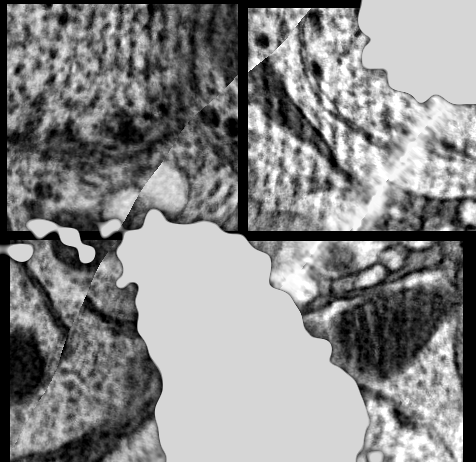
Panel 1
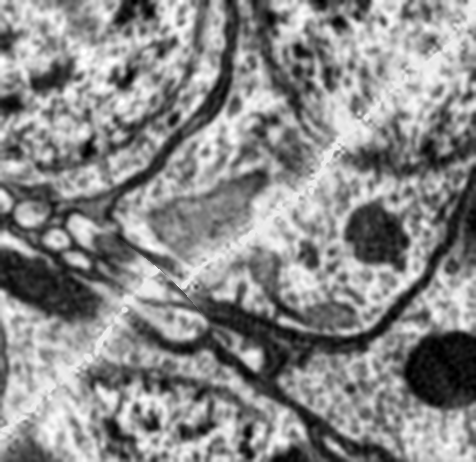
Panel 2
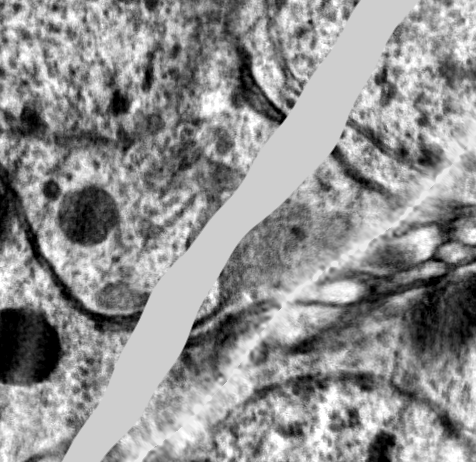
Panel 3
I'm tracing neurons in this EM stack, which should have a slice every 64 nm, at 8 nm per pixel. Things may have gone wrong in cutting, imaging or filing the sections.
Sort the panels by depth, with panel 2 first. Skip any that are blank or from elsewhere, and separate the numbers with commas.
2, 3, 1

